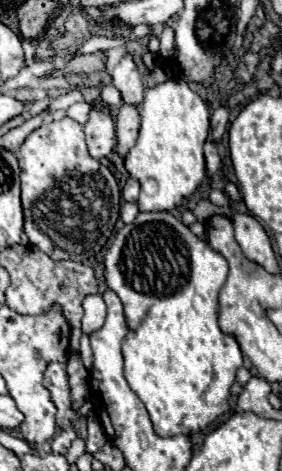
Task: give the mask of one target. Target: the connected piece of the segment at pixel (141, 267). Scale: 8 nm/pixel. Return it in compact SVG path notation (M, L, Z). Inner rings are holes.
M138 212L136 220L132 224L126 224L124 228L120 228L114 236L112 246L108 248L106 256L104 256L104 278L106 284L112 292L118 294L118 298L124 304L124 314L126 314L126 324L128 324L128 334L124 336L122 342L122 354L124 354L124 376L132 388L132 392L144 402L150 420L156 428L156 432L160 436L174 436L174 434L194 434L198 430L204 430L206 426L210 426L220 414L224 414L228 410L228 398L230 398L230 386L234 384L236 378L236 370L242 366L242 352L240 346L236 342L234 336L224 334L218 326L218 292L224 286L228 276L228 262L226 258L212 250L204 240L200 240L188 226L184 226L180 222L180 218L176 218L170 212ZM140 320L140 324L136 328L132 328L132 322Z

